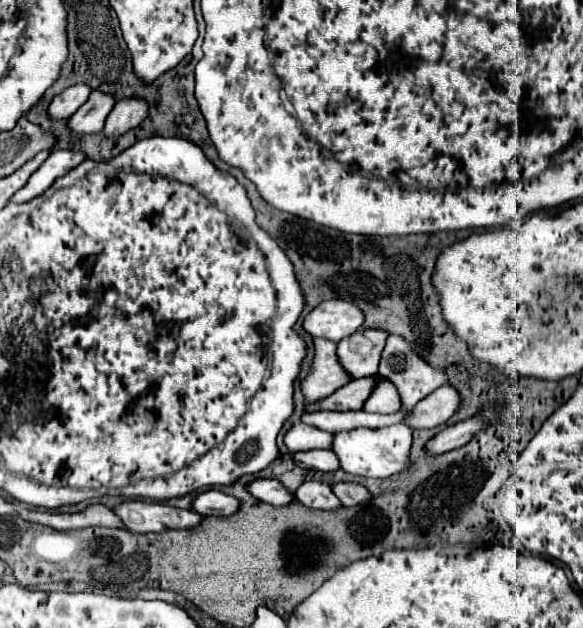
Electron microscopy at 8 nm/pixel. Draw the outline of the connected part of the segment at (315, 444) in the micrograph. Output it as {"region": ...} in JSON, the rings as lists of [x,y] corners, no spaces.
{"region":[[[294,424],[286,436],[284,436],[284,444],[290,452],[302,452],[302,450],[314,450],[314,448],[330,448],[332,442],[332,434],[318,430],[314,426],[308,424]]]}

